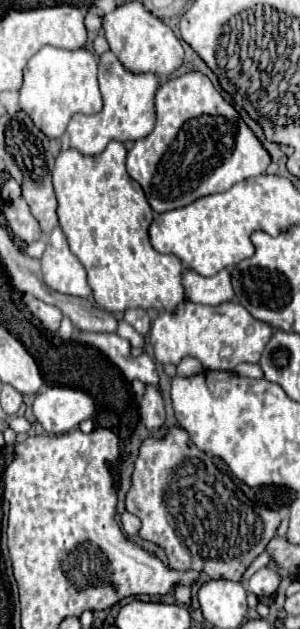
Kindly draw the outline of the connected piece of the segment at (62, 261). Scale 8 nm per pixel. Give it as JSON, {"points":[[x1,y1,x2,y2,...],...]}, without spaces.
{"points":[[55,227,47,239,47,249,41,257,43,279,45,283,65,295,89,297,91,287,87,285,87,273,81,261,71,253,67,245,67,237,61,227]]}

